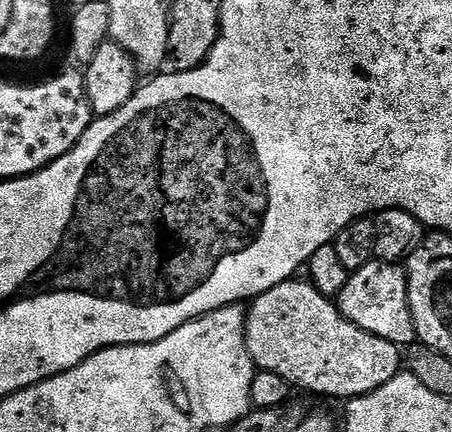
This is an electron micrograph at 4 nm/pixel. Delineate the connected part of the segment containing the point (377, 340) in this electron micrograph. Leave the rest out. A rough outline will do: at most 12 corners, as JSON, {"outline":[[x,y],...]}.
{"outline":[[310,280],[250,302],[256,370],[296,390],[366,397],[400,346],[341,315]]}

